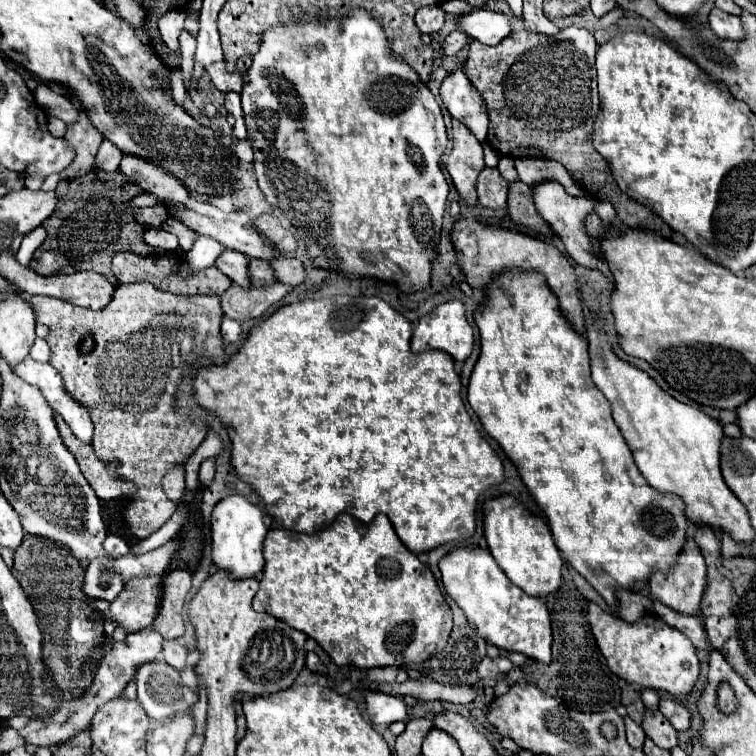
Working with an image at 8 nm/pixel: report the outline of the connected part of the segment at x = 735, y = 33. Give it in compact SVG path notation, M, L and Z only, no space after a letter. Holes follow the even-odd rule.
M713 9L709 13L709 25L711 29L721 37L721 39L733 39L739 41L745 37L745 29L743 29L743 21L741 17L733 17L729 13L723 13L719 9ZM719 15L719 19L717 19ZM739 21L739 23L737 23Z

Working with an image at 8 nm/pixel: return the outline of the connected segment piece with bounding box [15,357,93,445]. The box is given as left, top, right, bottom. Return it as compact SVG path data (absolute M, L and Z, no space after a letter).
M31 357L19 363L15 371L23 381L27 381L29 385L35 385L41 391L47 403L65 419L65 423L69 425L69 429L79 441L87 445L93 441L91 415L87 413L85 405L79 405L79 401L75 401L67 393L59 377L59 371L55 371L49 363L39 363L39 361L33 361Z

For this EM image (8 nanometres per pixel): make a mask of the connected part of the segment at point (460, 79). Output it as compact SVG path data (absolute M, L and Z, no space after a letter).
M461 69L441 83L441 99L451 117L465 123L479 141L485 141L489 125L485 101Z

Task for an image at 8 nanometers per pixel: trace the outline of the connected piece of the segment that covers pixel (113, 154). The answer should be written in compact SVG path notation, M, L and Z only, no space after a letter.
M103 141L97 153L97 167L105 169L105 171L115 171L119 169L119 161L123 157L123 151L119 151L111 141Z

